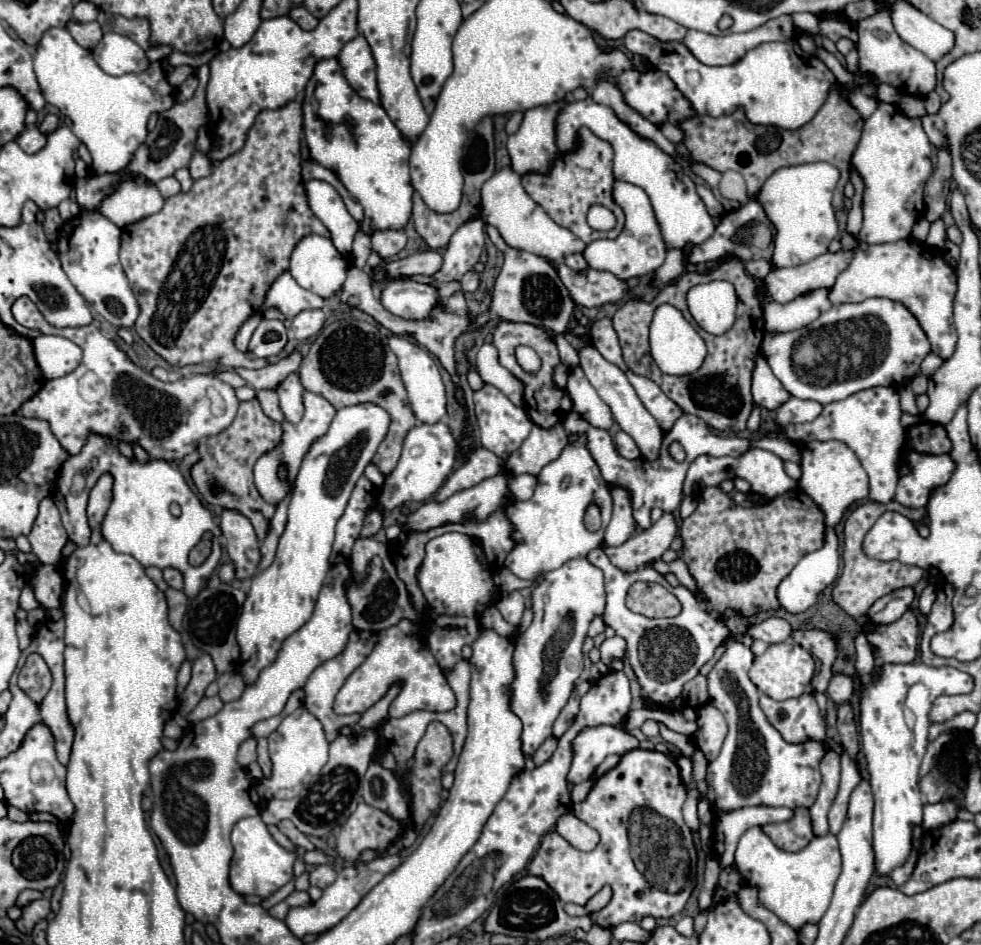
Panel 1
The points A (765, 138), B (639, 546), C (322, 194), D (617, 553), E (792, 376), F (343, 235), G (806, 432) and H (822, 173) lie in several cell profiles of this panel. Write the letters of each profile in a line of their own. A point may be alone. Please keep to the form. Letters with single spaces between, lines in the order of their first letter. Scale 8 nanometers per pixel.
A
B D
C F
E
G
H

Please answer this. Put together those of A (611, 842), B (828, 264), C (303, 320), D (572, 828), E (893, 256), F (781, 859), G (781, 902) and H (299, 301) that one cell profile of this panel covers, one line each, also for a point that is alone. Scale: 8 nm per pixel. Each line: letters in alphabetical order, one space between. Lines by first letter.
A
B
C
D
E
F G
H

